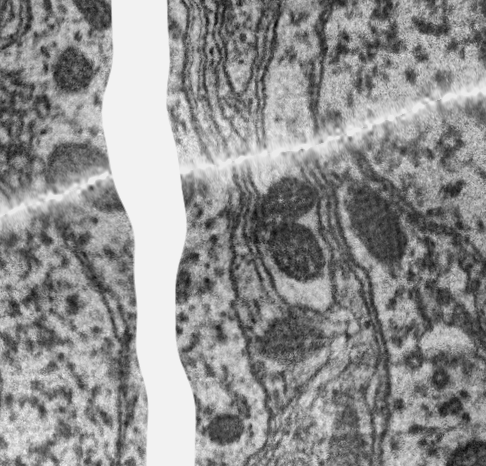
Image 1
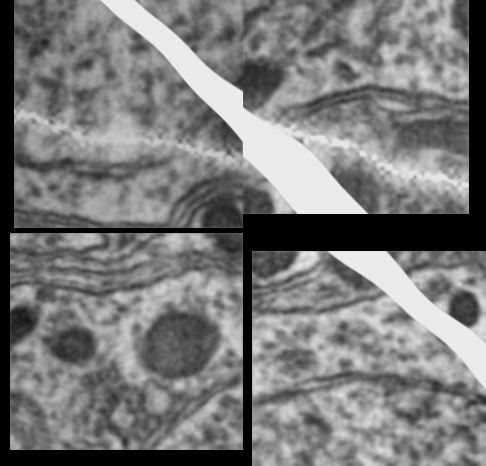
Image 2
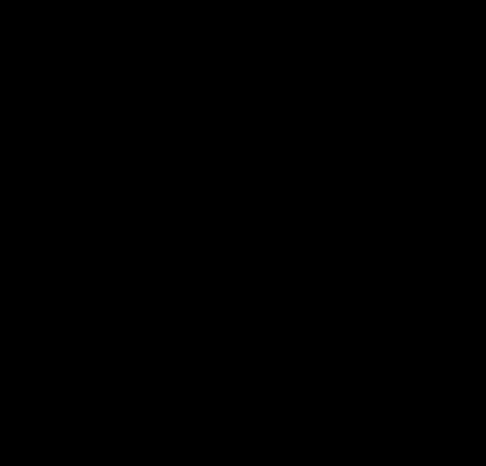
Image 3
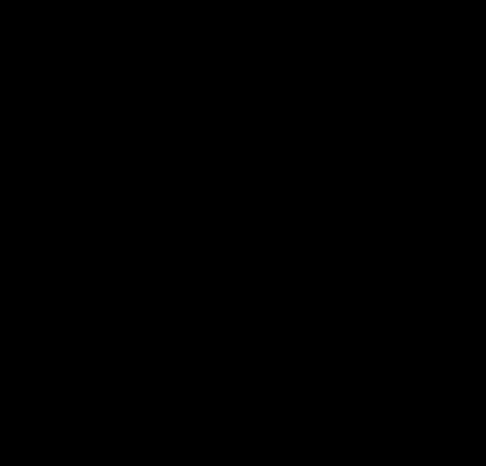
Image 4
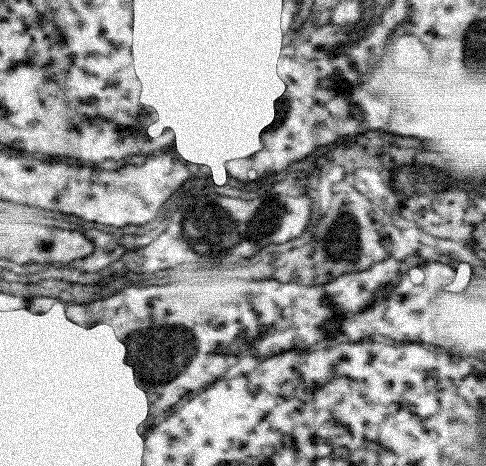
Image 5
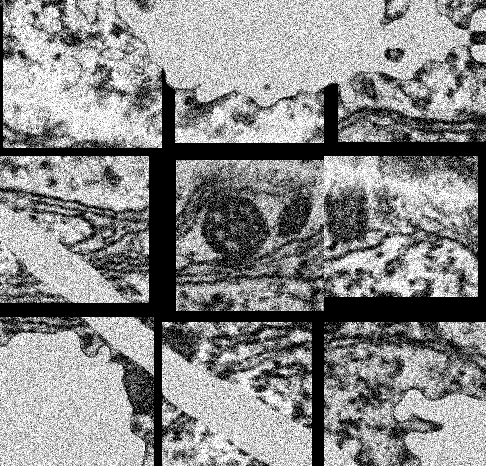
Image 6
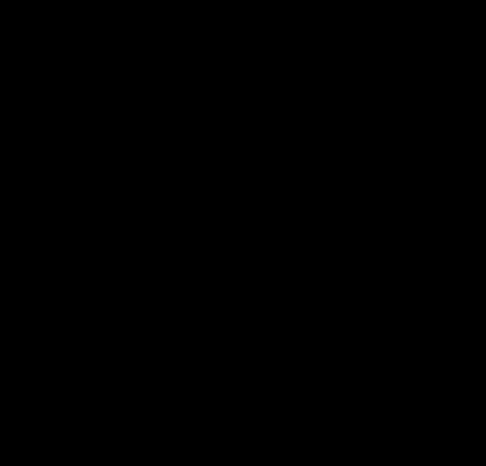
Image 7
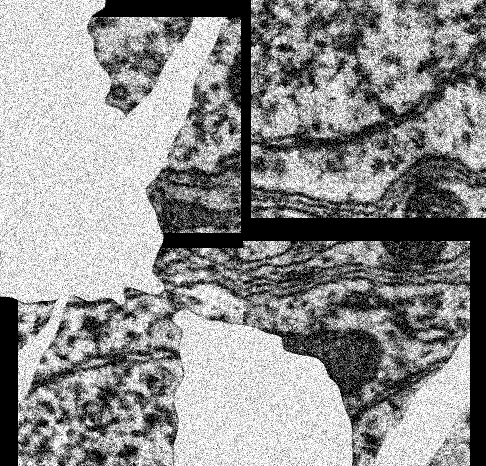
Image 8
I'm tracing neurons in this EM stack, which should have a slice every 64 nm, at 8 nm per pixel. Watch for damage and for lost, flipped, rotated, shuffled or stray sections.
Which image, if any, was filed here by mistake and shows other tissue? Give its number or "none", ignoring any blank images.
none

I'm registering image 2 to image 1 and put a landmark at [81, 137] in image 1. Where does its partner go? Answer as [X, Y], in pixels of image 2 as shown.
[142, 338]

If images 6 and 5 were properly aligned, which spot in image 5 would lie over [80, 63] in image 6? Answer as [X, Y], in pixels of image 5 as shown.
[77, 84]

